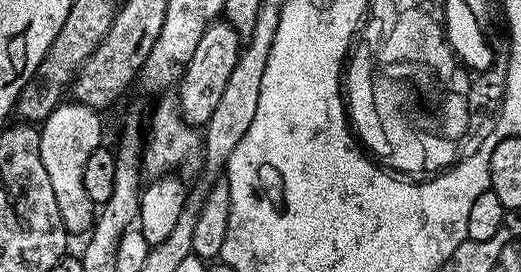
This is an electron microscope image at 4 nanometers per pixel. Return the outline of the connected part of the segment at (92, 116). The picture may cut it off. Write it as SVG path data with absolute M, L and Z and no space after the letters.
M64 100L39 127L42 164L46 164L50 184L54 187L54 200L58 200L58 212L72 236L91 231L94 221L94 203L90 196L86 196L86 183L82 176L86 173L90 152L102 145L100 118L101 115L88 106L75 100Z

